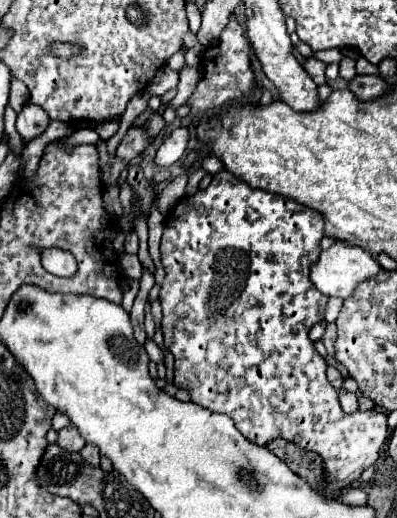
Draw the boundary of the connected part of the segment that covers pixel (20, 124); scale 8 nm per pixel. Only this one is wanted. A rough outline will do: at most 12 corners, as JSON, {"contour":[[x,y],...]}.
{"contour":[[25,104],[17,132],[25,142],[41,136],[51,120],[43,108]]}

